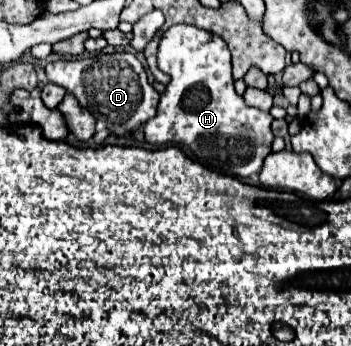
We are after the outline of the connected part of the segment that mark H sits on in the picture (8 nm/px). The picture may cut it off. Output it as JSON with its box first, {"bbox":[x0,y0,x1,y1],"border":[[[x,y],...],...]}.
{"bbox":[145,24,275,178],"border":[[[175,24],[169,30],[165,30],[161,36],[157,62],[159,68],[171,76],[171,82],[161,94],[157,116],[145,122],[145,140],[149,144],[159,144],[159,146],[179,144],[183,150],[189,152],[191,158],[195,158],[197,162],[201,162],[203,166],[215,172],[223,172],[239,178],[247,178],[259,172],[265,156],[271,152],[271,142],[273,142],[271,122],[275,118],[269,112],[247,106],[243,96],[235,92],[233,76],[231,76],[231,52],[225,40],[197,26]]]}

